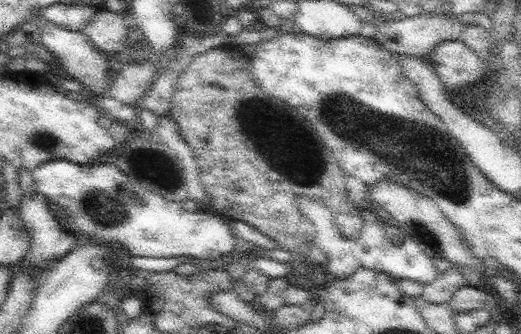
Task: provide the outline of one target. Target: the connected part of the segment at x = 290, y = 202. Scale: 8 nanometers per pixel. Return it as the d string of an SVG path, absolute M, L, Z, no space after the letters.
M229 44L201 53L185 67L172 95L168 117L177 123L186 143L193 150L199 167L199 179L211 198L211 206L206 209L214 209L217 215L231 222L244 221L272 239L279 245L278 249L293 252L308 247L316 236L316 227L305 219L296 201L299 195L306 195L332 211L336 226L345 239L356 238L363 227L363 216L349 198L345 171L297 108L293 109L292 105L259 87L252 74L250 59L242 47Z

